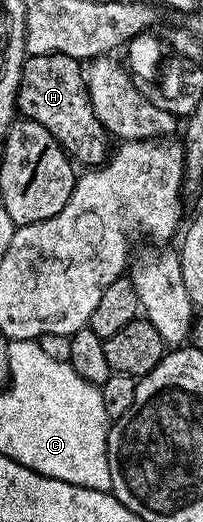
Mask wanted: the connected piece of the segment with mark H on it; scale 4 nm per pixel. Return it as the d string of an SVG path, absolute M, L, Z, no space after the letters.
M68 54L28 55L23 66L18 94L19 113L25 119L40 122L40 126L48 129L71 153L82 152L108 136L94 113L86 78L83 65Z

